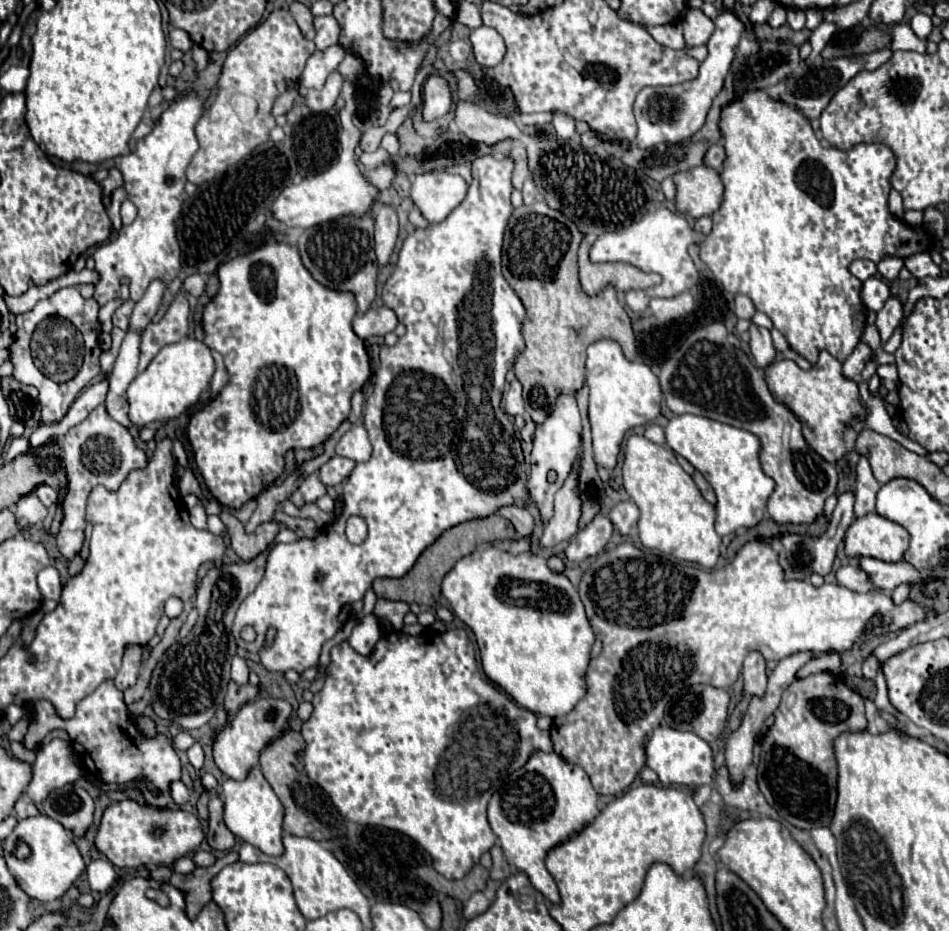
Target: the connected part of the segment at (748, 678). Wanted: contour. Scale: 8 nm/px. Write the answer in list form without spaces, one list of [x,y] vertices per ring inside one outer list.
[[[751,652],[743,662],[743,682],[745,694],[763,696],[767,688],[767,674],[765,674],[765,658],[759,652]]]

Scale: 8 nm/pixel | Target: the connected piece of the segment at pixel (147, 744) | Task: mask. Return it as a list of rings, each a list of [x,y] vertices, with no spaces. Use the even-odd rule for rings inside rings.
[[[105,680],[91,696],[85,696],[85,700],[77,704],[75,716],[69,720],[63,720],[61,716],[57,716],[57,712],[53,710],[49,702],[39,700],[33,706],[33,714],[31,714],[29,730],[23,738],[23,746],[29,750],[37,750],[43,738],[53,728],[63,728],[69,732],[69,738],[73,742],[73,750],[77,752],[77,756],[85,760],[85,754],[87,754],[87,758],[95,762],[95,768],[91,772],[97,774],[101,782],[105,784],[113,784],[113,782],[123,784],[123,782],[131,782],[145,776],[149,790],[157,792],[157,790],[169,790],[169,784],[181,778],[181,762],[171,742],[165,736],[157,736],[149,740],[137,732],[135,724],[129,720],[127,706],[123,702],[123,692],[115,688],[113,680]]]

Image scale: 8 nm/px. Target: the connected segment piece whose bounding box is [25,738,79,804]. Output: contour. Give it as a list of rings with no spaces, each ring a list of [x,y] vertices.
[[[55,738],[37,750],[37,758],[33,762],[33,776],[25,792],[35,804],[41,804],[51,790],[71,784],[77,778],[79,766],[75,764],[75,754],[69,742]]]

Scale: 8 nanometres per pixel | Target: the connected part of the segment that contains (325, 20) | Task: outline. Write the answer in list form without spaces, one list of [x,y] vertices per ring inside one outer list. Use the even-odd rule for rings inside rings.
[[[317,16],[315,18],[315,32],[317,34],[315,34],[313,42],[315,42],[317,50],[325,50],[325,48],[337,44],[341,28],[333,16]]]

